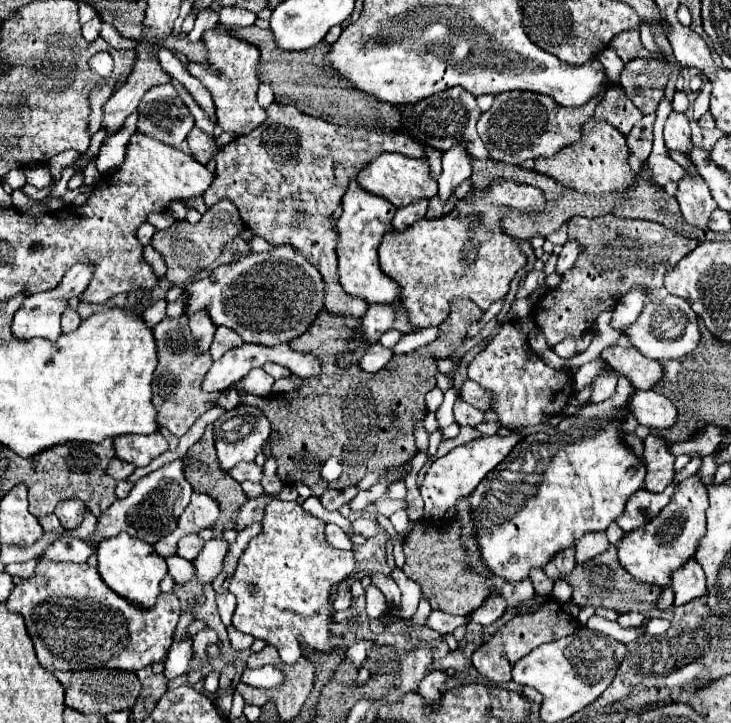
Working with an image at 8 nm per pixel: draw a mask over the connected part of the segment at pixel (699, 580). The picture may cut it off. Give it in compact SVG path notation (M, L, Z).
M690 559L688 565L678 569L676 573L672 573L672 589L676 591L676 599L674 599L676 607L680 607L696 597L704 597L706 577L694 559Z

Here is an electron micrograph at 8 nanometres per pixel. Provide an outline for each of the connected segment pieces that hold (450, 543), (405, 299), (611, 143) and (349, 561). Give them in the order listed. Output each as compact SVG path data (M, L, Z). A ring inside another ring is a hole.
M426 521L416 523L414 529L404 539L406 563L402 569L412 581L420 583L422 593L428 599L432 609L466 617L466 615L472 615L472 611L484 603L492 585L486 583L484 577L476 575L464 563L464 547L458 537L460 537L458 521L452 521L448 531L444 531L444 533L438 527L434 527L432 523L426 523Z
M496 179L484 189L472 189L466 199L458 199L456 207L438 219L420 219L414 225L406 229L406 233L396 231L394 227L382 237L380 243L380 267L386 275L396 279L402 287L402 305L410 313L412 325L424 329L424 327L436 327L448 317L448 307L454 297L468 297L472 299L480 309L488 309L494 301L504 297L510 289L510 281L514 279L516 271L522 269L528 261L524 251L520 249L514 235L506 233L502 229L502 219L506 213L516 211L520 215L540 215L546 207L544 193L526 183L516 183L508 179Z
M590 117L582 125L580 141L566 145L564 149L560 149L560 153L554 153L552 157L536 159L534 169L560 181L568 189L590 193L590 183L620 183L620 177L636 177L628 163L628 157L630 153L626 149L626 139L622 137L622 133L618 129L612 129L612 125L604 125L604 121L596 121L594 117Z
M272 499L262 519L262 533L250 539L230 583L230 593L238 599L232 625L242 633L272 643L286 663L294 663L300 657L300 641L308 647L330 651L328 627L332 623L334 609L328 605L328 595L332 585L346 579L352 569L354 553L334 549L326 543L322 519L306 513L298 501ZM250 583L258 587L256 595L250 595ZM296 621L300 621L300 627Z

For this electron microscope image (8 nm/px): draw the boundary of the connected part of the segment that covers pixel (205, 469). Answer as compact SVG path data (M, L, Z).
M206 427L206 433L202 435L200 441L196 441L188 453L184 455L184 473L186 473L186 481L192 485L192 477L200 477L200 493L206 493L210 497L214 497L220 505L220 509L224 511L224 523L216 523L214 525L214 533L216 537L222 535L222 531L226 529L232 529L234 527L234 519L236 519L236 513L238 509L242 507L242 503L246 501L246 495L240 487L240 483L232 477L228 477L228 473L220 471L218 469L218 459L216 459L216 449L214 449L214 437L212 437L212 427Z

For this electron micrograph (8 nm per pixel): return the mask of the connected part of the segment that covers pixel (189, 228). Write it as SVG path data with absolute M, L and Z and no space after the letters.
M218 201L212 205L198 223L188 223L188 221L176 221L172 227L158 231L150 245L160 251L160 255L166 261L166 279L172 283L184 283L190 281L198 271L208 269L214 259L220 255L222 247L230 243L240 231L244 229L244 223L240 221L238 209L230 201Z

